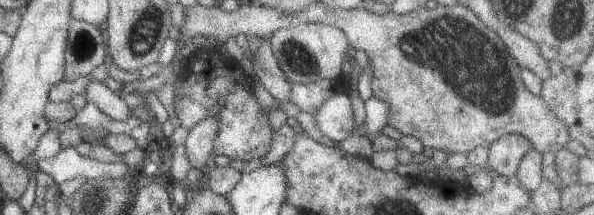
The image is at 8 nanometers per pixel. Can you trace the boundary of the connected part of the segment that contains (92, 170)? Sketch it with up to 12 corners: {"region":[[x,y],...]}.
{"region":[[61,149],[37,162],[55,185],[74,178],[133,176],[123,162],[97,162]]}

